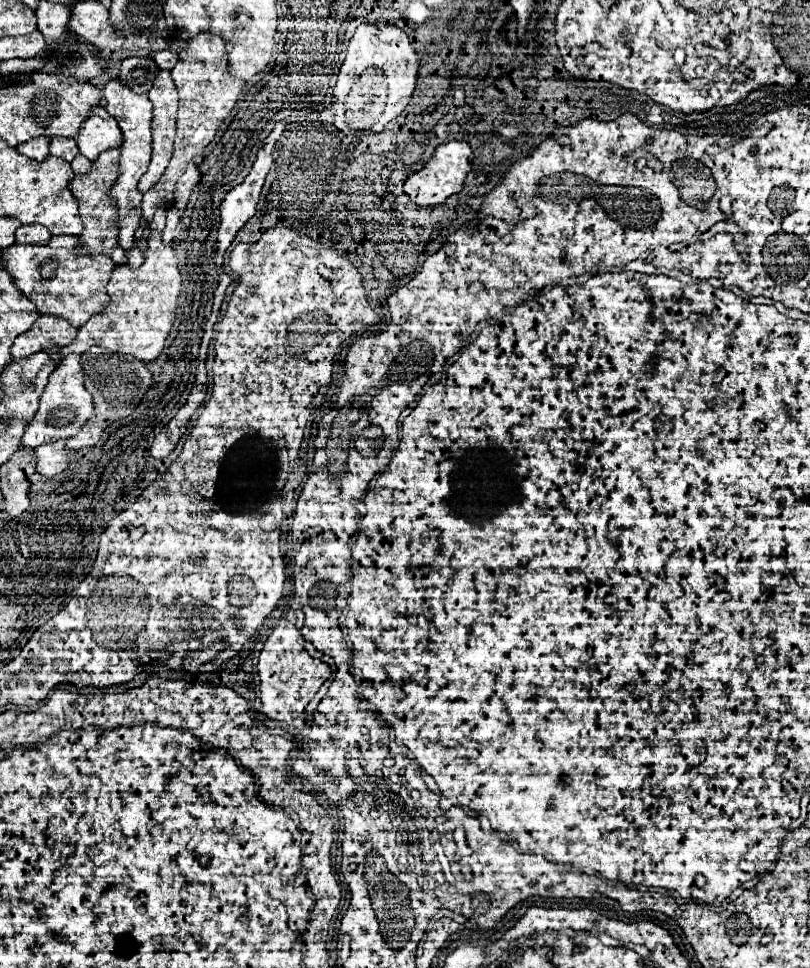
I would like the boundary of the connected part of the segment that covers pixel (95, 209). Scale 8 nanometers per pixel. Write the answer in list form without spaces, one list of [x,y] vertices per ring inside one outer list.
[[[110,148],[110,150],[104,150],[98,160],[92,162],[92,168],[90,172],[86,174],[78,174],[74,176],[74,180],[68,182],[68,188],[70,192],[74,194],[74,198],[78,200],[78,208],[80,208],[80,218],[84,222],[84,230],[82,234],[78,236],[78,244],[74,248],[74,252],[78,256],[82,254],[106,254],[110,256],[116,264],[126,264],[126,254],[124,250],[118,246],[118,226],[116,226],[116,212],[114,212],[114,204],[110,204],[110,198],[108,198],[108,190],[110,190],[110,184],[114,180],[114,176],[118,176],[118,148]]]

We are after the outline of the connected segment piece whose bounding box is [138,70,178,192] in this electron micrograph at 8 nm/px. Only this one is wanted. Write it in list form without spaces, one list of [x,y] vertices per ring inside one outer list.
[[[168,70],[158,72],[148,92],[148,98],[154,106],[154,118],[152,118],[152,148],[154,150],[152,150],[148,172],[140,178],[140,184],[138,184],[140,192],[150,190],[160,180],[172,156],[178,111],[178,90]]]

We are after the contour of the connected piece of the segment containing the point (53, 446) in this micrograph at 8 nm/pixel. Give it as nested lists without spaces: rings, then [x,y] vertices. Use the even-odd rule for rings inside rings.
[[[64,440],[48,442],[36,448],[36,458],[38,458],[38,472],[46,478],[52,478],[66,470],[70,462],[70,452],[64,448]]]

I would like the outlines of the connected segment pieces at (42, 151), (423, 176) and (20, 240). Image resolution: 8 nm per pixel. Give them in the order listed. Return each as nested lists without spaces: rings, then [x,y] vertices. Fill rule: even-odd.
[[[32,138],[30,142],[20,144],[18,152],[32,160],[44,160],[48,156],[48,146],[50,146],[50,140],[46,138]]]
[[[452,140],[446,144],[436,146],[432,158],[422,166],[422,170],[408,174],[404,182],[404,192],[410,196],[410,200],[418,206],[434,206],[442,204],[450,194],[456,194],[462,190],[464,178],[472,168],[472,150],[464,140]]]
[[[28,224],[28,226],[20,226],[18,230],[16,230],[16,244],[48,244],[50,242],[50,232],[46,232],[46,228],[44,226],[32,226],[32,224]]]

